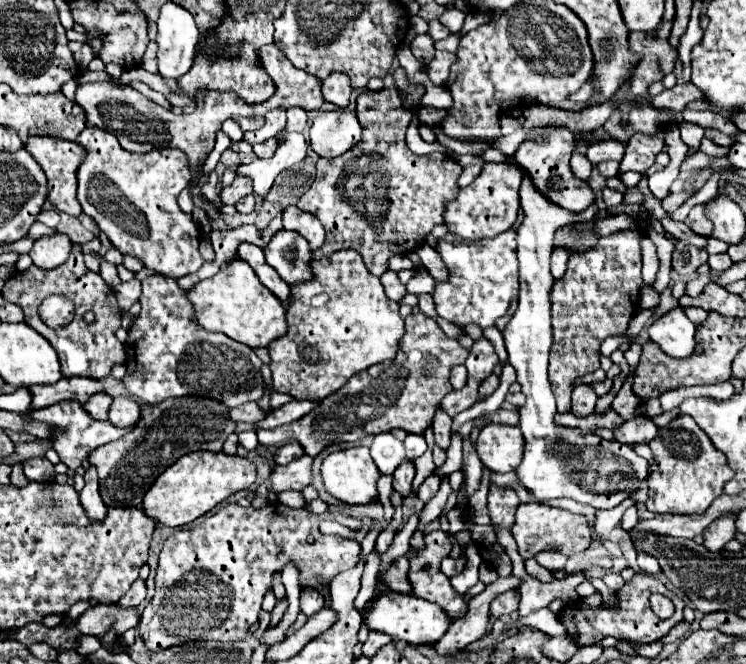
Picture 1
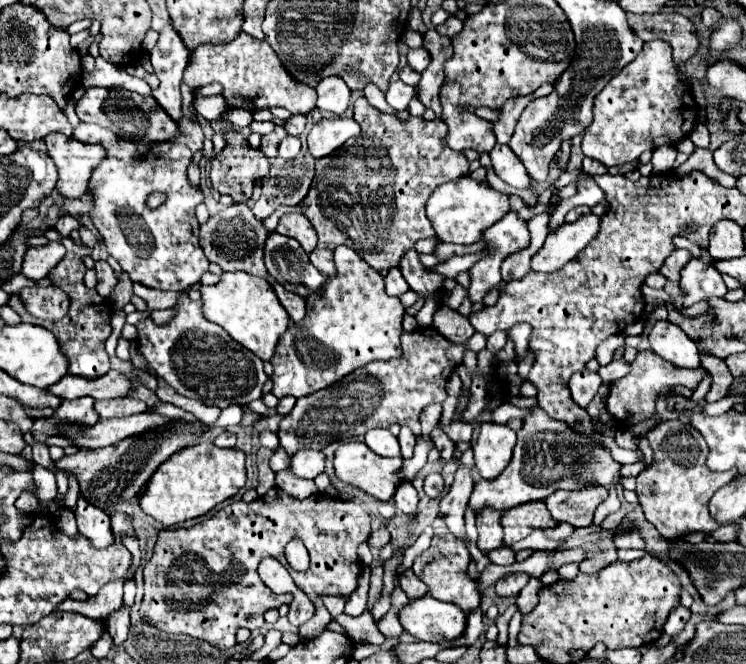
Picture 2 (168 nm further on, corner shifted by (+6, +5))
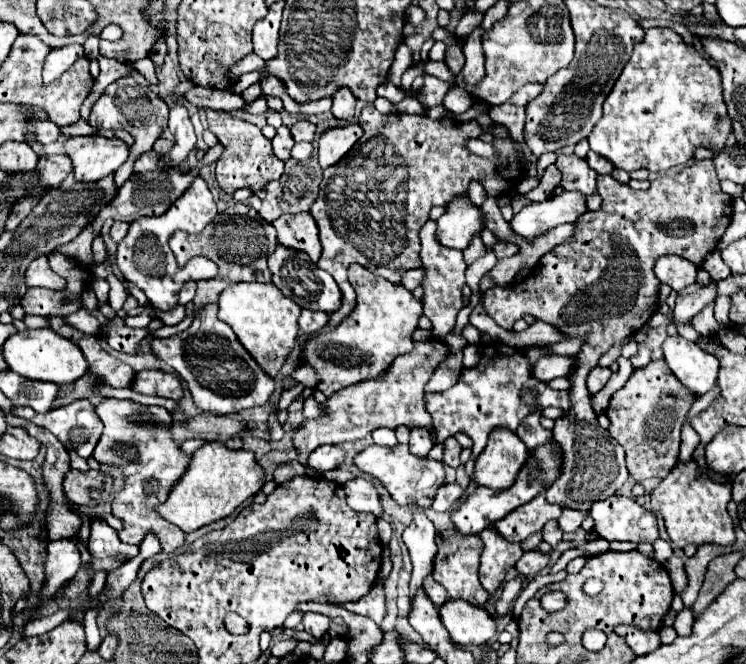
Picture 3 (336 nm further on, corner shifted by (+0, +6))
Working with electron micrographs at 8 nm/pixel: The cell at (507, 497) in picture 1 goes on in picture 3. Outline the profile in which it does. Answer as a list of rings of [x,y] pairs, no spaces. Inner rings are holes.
[[[488,526],[486,532],[480,532],[480,538],[484,540],[484,552],[480,562],[480,582],[486,588],[486,592],[492,596],[504,582],[506,574],[524,554],[518,544],[510,544],[508,540],[502,540],[498,532]]]

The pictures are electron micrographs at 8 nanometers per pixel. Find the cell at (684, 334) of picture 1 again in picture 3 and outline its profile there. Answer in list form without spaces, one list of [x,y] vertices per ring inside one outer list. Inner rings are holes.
[[[668,336],[664,346],[664,360],[672,374],[698,398],[710,392],[718,382],[718,360],[702,352],[694,342],[684,340],[682,336]]]

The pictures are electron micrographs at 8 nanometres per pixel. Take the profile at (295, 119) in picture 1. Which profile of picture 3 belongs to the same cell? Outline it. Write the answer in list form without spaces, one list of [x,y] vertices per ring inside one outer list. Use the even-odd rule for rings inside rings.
[[[302,120],[302,122],[296,122],[290,128],[290,132],[292,132],[292,136],[294,136],[296,142],[302,142],[302,140],[312,142],[314,140],[314,134],[316,134],[316,124],[312,124],[308,120]]]

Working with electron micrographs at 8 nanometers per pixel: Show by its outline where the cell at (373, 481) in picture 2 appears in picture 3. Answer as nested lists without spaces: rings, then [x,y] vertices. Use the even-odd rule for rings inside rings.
[[[398,444],[394,448],[384,448],[384,446],[368,446],[354,458],[356,466],[372,476],[376,476],[386,490],[392,494],[392,498],[400,506],[418,506],[418,508],[430,508],[436,490],[444,482],[444,464],[438,460],[430,458],[418,458],[410,454],[406,444]]]

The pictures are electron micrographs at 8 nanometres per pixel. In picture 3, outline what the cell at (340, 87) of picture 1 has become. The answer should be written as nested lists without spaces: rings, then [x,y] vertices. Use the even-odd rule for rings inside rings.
[[[340,88],[334,96],[332,96],[334,104],[332,104],[332,114],[338,118],[338,120],[344,120],[344,122],[350,122],[354,118],[354,104],[356,104],[356,98],[352,96],[352,92],[348,88]]]

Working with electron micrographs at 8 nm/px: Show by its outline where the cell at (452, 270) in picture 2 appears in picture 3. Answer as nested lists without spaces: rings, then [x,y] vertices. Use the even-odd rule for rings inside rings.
[[[558,154],[556,168],[562,174],[558,184],[562,190],[578,190],[584,196],[596,192],[596,172],[584,158],[578,158],[576,154]]]

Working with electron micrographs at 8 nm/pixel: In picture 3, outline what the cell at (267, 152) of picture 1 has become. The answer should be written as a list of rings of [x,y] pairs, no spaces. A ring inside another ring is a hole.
[[[280,126],[276,130],[276,136],[272,140],[272,146],[274,146],[274,154],[280,158],[280,160],[288,160],[290,158],[290,150],[294,146],[294,138],[290,134],[290,130],[286,126]]]

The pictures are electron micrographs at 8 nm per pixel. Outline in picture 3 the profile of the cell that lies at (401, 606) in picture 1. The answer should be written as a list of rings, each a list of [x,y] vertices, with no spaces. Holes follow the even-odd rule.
[[[450,600],[440,606],[440,618],[452,640],[460,646],[486,644],[496,634],[496,620],[484,606],[472,606],[464,600]]]

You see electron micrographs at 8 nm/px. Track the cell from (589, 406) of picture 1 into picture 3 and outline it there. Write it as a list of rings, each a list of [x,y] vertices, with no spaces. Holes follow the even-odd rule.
[[[594,366],[594,368],[590,370],[590,374],[588,374],[588,390],[590,390],[590,394],[600,392],[600,390],[604,388],[604,384],[608,382],[610,374],[612,374],[612,372],[610,372],[610,368]]]

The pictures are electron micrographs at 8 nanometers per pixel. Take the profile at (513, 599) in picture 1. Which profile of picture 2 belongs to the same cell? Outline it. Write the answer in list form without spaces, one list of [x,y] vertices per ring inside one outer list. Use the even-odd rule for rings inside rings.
[[[512,573],[512,575],[506,575],[502,577],[498,583],[496,583],[496,595],[498,597],[516,597],[528,583],[528,575],[524,573]]]

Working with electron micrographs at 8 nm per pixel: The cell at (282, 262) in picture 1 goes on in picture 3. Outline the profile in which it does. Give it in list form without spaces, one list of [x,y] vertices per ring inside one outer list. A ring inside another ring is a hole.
[[[278,246],[276,252],[270,256],[268,260],[268,268],[272,274],[272,284],[286,296],[292,298],[300,308],[308,308],[308,310],[322,310],[326,314],[336,312],[342,306],[342,292],[338,288],[338,284],[334,282],[334,278],[318,268],[314,262],[310,262],[308,256],[304,256],[304,252],[294,252],[290,248]]]

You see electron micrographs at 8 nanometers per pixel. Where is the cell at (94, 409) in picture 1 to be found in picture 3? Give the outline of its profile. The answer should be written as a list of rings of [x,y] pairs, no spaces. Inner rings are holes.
[[[76,400],[46,414],[38,414],[32,408],[12,408],[12,412],[18,418],[50,430],[68,450],[74,450],[82,458],[92,456],[102,434],[102,422],[88,400]]]

